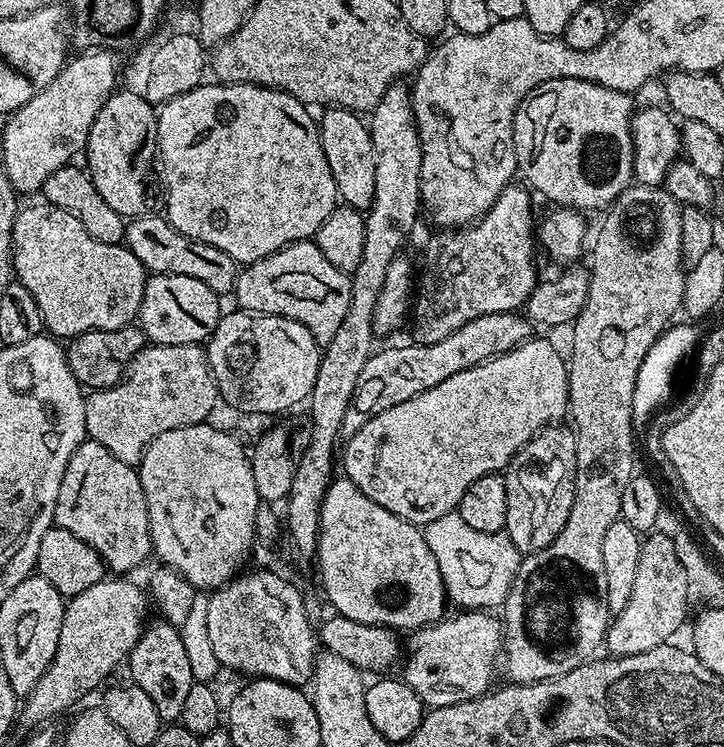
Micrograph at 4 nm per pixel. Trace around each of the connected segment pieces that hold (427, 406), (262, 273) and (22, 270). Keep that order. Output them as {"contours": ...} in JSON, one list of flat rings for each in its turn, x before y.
{"contours":[[[529,338,506,354,492,356,478,366,470,366,470,370,462,370,462,374,453,374,446,382,438,382,438,386,430,386,430,390,422,390,422,394,414,394,414,398,406,398,406,402,398,402,398,406,390,406,390,410,382,410,382,414,374,414,362,430,347,437,348,445,342,448,343,475,370,502,378,502,390,514,398,514,398,518,417,526,457,511,462,494,478,478,503,473,514,454,533,440,540,429,565,419,568,412,565,357,560,357,550,341,536,339]],[[299,240,258,262,239,269,234,285,234,297,241,309,265,316,284,316,297,320,310,330,317,344,329,344,350,310,352,281,349,273,330,266,326,254,312,240]],[[47,202,39,203,32,204,29,208,21,207,14,218,14,226,12,227,12,271,18,283,26,286,26,290,30,290,34,302,38,302,38,310,44,319,45,329,53,337,71,338,94,330,118,330,119,328,129,327,139,317,142,294,149,278,149,273,142,266,142,262,138,262,138,258,134,258,132,251,123,243,107,244,106,242,98,242,98,238,94,238,89,234,86,226,82,226,82,222,78,218,74,218,74,214,70,214,66,210]]]}

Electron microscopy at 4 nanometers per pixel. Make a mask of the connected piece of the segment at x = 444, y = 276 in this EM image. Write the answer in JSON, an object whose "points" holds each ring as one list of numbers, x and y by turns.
{"points":[[513,182,506,185,500,197,490,206,490,210,479,220,455,230,440,230,432,234,429,238,429,246,422,252,424,258,424,277,419,277,418,291,414,296,414,314,416,310,416,329,413,330,411,339,418,344,433,344,442,342,442,338,447,338,458,330,458,326,466,326,474,318,482,318,482,314,498,314,499,312,514,312,523,309,525,302,530,298,530,294,536,289,538,275,536,276,536,252,538,256,538,240,534,235,534,220,532,224,532,199,533,193,529,191,523,183]]}

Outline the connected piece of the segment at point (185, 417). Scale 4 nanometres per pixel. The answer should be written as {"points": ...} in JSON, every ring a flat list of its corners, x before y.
{"points":[[149,343,128,365,124,378,109,388,97,388,87,393,86,406,87,439,98,442,118,458,118,462,139,465,148,449,148,443,166,430,178,430,182,426,203,424,215,410,220,400,216,379,208,365,205,349,198,344,154,344]]}

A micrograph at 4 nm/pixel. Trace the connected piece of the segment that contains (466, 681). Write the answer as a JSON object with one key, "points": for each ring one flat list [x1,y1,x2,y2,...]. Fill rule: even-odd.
{"points":[[460,610,457,616,445,615,436,624,429,624,427,628,417,628,406,640,406,655,402,660,404,673,402,679,418,694,418,698,428,708,438,706,454,706,458,702,466,702,484,695,493,687,492,679,498,676,498,661,502,656,502,624,499,619,492,617,488,610]]}

